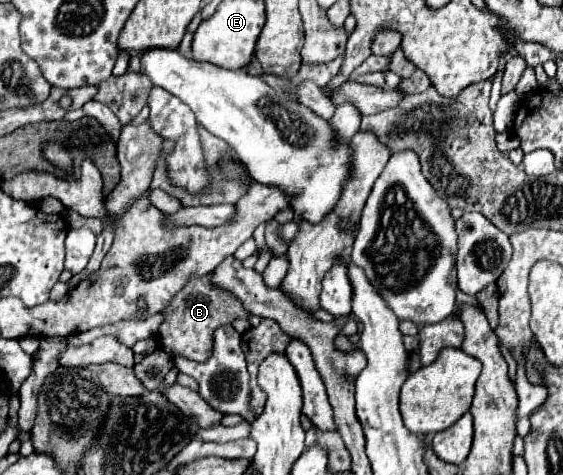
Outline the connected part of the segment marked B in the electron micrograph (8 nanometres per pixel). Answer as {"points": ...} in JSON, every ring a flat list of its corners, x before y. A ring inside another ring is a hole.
{"points":[[211,276,189,280,187,288,183,288,183,292,179,292,175,300,171,300,171,306,163,310,165,320,159,326,163,350,189,356,195,362,203,362,207,360,207,356,211,356,211,336,219,324,229,324,229,320,233,318,249,318,247,312,239,308,237,300,231,300,231,296,223,296,223,292,215,292,215,288,207,284,209,278]]}

